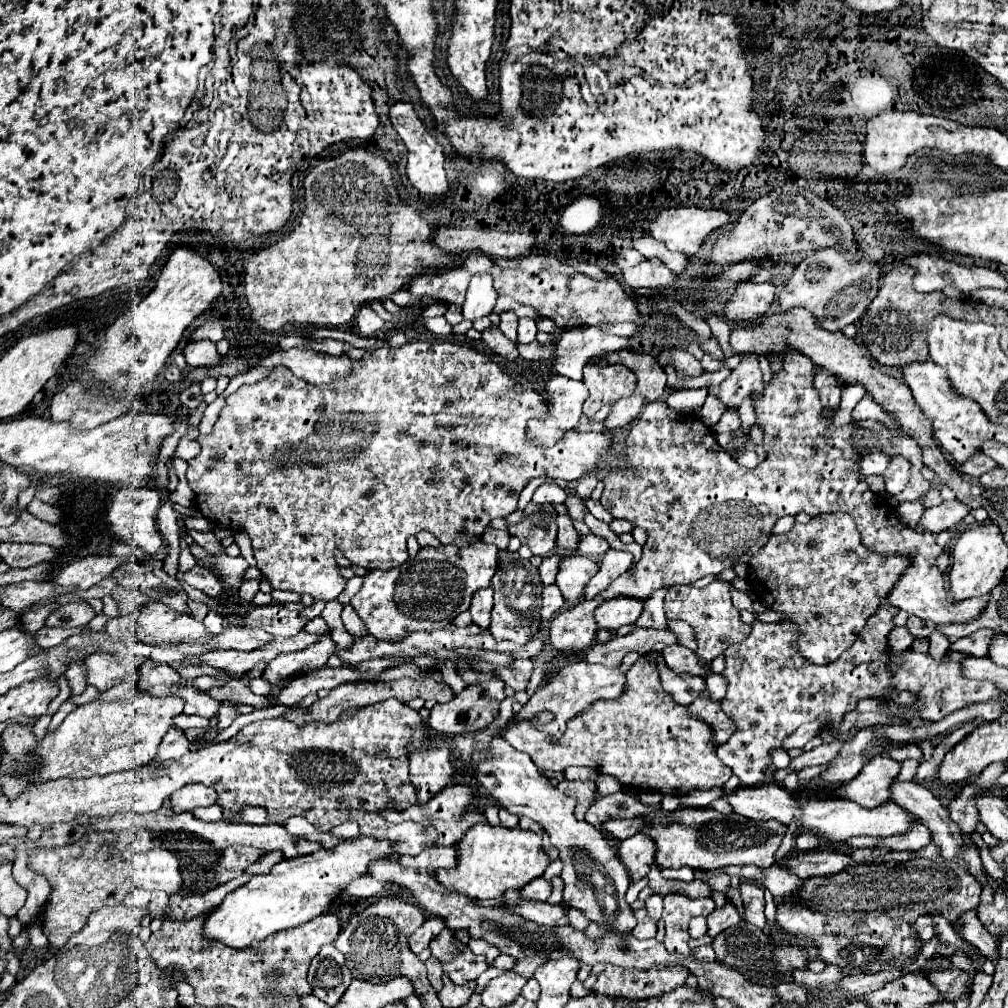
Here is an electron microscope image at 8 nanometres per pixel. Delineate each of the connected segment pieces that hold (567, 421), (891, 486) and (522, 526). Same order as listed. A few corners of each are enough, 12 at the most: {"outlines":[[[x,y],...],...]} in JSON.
{"outlines":[[[551,376],[547,414],[527,422],[527,440],[551,448],[581,418],[583,382]],[[893,456],[881,474],[887,494],[899,494],[909,482],[911,464]],[[529,502],[507,532],[545,558],[555,548],[553,504]]]}

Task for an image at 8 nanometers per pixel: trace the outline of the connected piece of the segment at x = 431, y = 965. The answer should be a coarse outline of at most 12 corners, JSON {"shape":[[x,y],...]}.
{"shape":[[431,956],[425,962],[427,978],[435,990],[441,990],[439,960]]}

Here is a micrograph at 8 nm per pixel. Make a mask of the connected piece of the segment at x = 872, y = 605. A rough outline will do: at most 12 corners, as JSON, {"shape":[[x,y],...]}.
{"shape":[[849,514],[771,534],[757,600],[799,628],[813,664],[839,658],[907,558],[865,550]]}

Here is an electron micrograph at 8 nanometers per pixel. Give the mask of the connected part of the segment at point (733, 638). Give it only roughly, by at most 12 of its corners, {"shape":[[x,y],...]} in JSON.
{"shape":[[729,582],[673,586],[669,620],[685,620],[697,656],[715,660],[751,626],[731,602]]}

